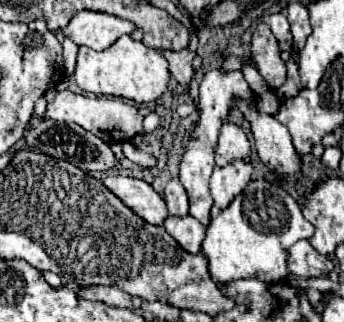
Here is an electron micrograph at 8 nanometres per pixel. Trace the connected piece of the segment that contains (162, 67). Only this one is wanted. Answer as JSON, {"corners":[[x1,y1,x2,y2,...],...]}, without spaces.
{"corners":[[121,36,103,52,79,46,73,78,77,86,85,92,97,96,117,96,125,100,135,100,137,104,147,104,157,100,165,92,169,82,169,70,167,60,161,56,161,52,145,46,143,42,135,42,131,36]]}

